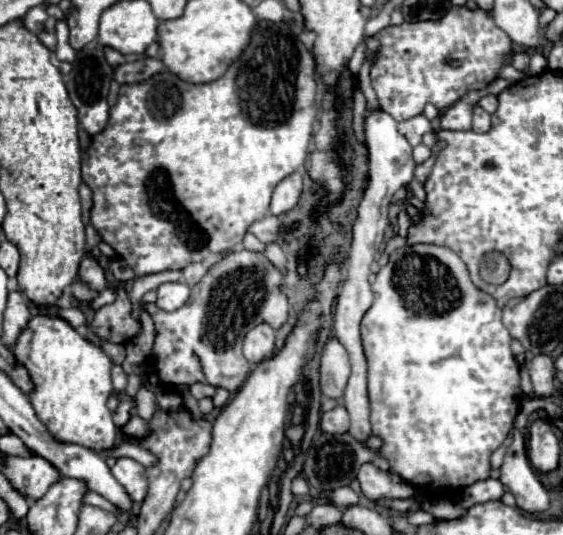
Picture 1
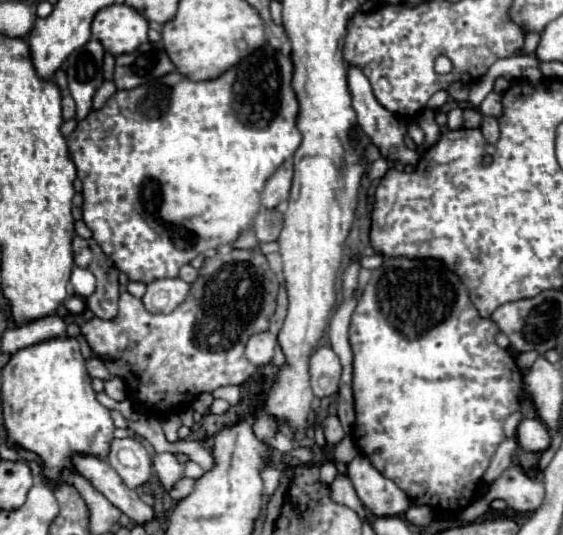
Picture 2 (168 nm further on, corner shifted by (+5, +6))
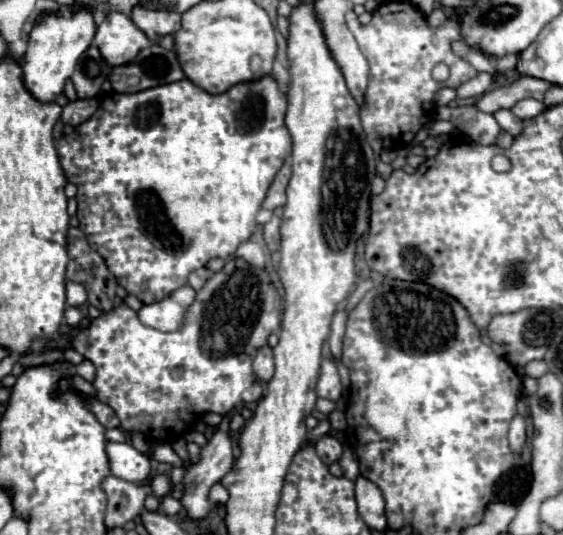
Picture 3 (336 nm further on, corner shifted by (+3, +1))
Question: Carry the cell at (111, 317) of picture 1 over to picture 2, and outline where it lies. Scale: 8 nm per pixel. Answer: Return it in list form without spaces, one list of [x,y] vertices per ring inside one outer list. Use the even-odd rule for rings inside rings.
[[[74,235],[74,265],[90,269],[96,277],[96,291],[86,299],[88,309],[102,319],[114,317],[118,311],[118,269],[100,249],[94,239],[82,239]]]

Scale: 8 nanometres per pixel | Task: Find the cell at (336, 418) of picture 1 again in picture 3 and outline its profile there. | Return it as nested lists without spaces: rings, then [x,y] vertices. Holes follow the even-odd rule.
[[[326,434],[322,436],[318,442],[316,442],[316,454],[320,456],[320,460],[324,464],[332,464],[332,462],[338,462],[338,458],[342,456],[342,442],[332,436],[332,434]]]

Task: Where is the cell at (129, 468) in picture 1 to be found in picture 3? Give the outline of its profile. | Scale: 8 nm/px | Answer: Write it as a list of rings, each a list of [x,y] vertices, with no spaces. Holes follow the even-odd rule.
[[[108,442],[106,446],[108,452],[108,460],[110,460],[110,470],[114,476],[126,480],[126,482],[134,482],[134,484],[142,484],[146,480],[150,480],[152,476],[152,466],[150,466],[150,458],[142,452],[138,452],[130,442]]]

